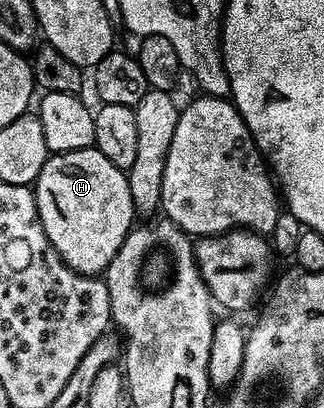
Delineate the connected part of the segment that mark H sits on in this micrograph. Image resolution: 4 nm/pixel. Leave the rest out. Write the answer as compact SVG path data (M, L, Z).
M95 148L52 154L42 164L42 172L34 183L34 193L42 228L66 265L80 274L103 275L114 260L118 248L122 248L126 236L132 231L132 217L138 214L130 196L127 173L110 164L110 160L106 160L106 156L102 156L102 152Z

